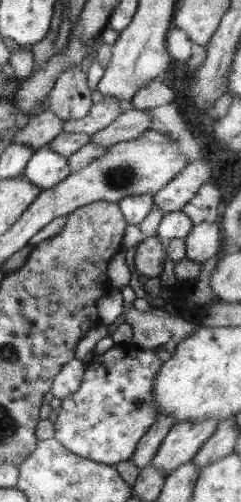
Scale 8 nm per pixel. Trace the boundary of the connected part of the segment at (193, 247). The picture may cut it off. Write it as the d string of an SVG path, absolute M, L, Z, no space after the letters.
M218 221L194 224L184 240L186 257L201 265L217 254L223 244L221 224Z

